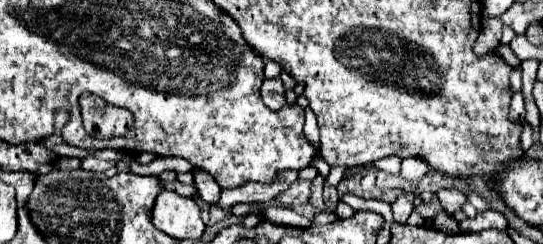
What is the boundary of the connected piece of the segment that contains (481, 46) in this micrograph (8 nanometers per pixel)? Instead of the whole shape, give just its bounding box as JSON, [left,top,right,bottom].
[474,18,502,56]

